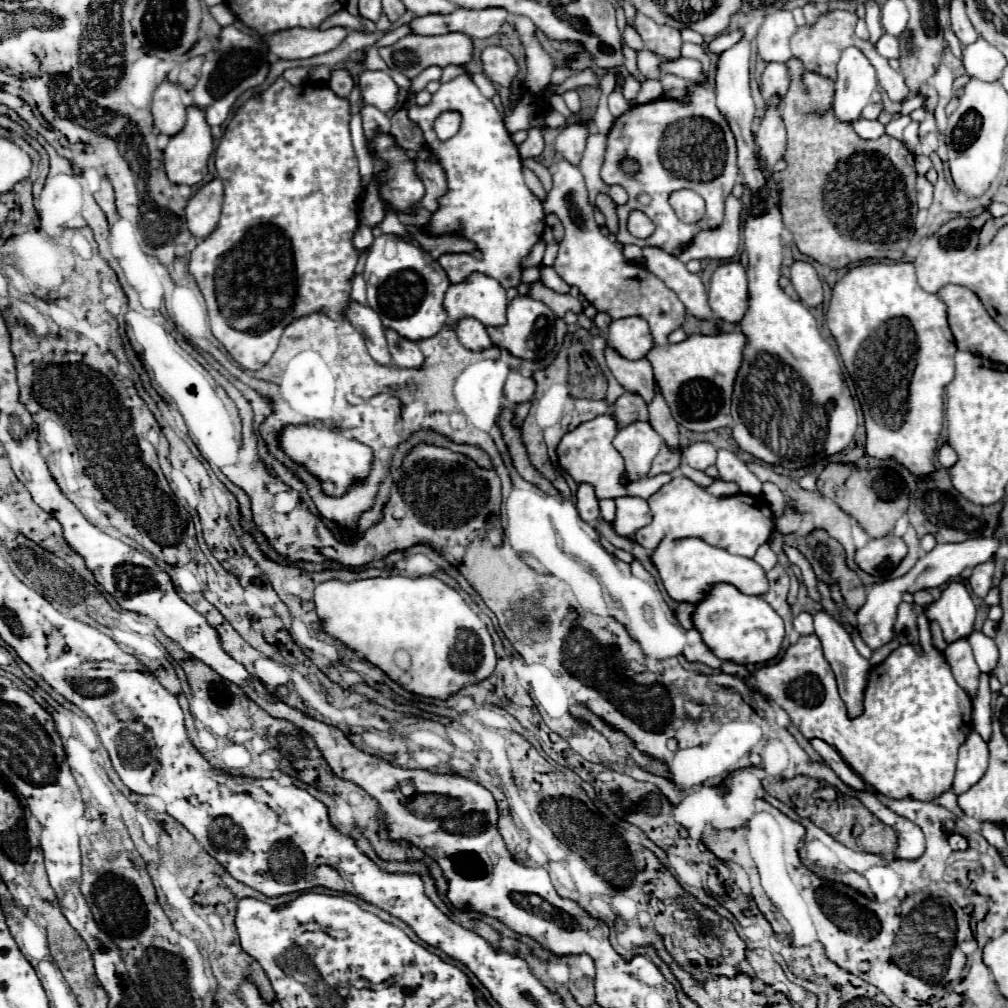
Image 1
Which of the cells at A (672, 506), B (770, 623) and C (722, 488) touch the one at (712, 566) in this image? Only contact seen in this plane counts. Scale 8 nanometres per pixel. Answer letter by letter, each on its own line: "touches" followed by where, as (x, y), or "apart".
A: touches (708, 543)
B: touches (729, 584)
C: apart

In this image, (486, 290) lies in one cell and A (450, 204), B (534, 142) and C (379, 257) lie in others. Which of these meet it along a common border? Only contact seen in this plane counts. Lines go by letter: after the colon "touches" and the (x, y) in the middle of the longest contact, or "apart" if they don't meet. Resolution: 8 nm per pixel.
A: touches (483, 274)
B: apart
C: touches (445, 306)

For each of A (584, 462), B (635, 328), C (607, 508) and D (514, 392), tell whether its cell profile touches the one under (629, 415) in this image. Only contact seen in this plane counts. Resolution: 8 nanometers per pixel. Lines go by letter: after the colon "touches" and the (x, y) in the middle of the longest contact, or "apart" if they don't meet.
A: touches (615, 418)
B: apart
C: apart
D: apart

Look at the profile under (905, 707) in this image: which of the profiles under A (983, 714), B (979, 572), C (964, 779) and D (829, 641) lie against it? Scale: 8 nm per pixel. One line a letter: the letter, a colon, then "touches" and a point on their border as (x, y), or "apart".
A: touches (971, 713)
B: apart
C: touches (956, 759)
D: touches (837, 683)

